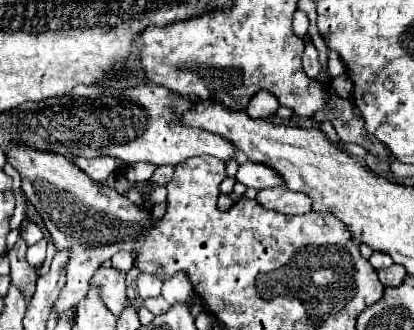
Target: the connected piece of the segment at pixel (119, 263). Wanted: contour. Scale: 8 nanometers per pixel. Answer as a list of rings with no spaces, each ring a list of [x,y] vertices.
[[[118,251],[118,253],[112,257],[112,267],[116,267],[118,271],[128,273],[128,271],[132,269],[132,257],[130,257],[130,251]]]

